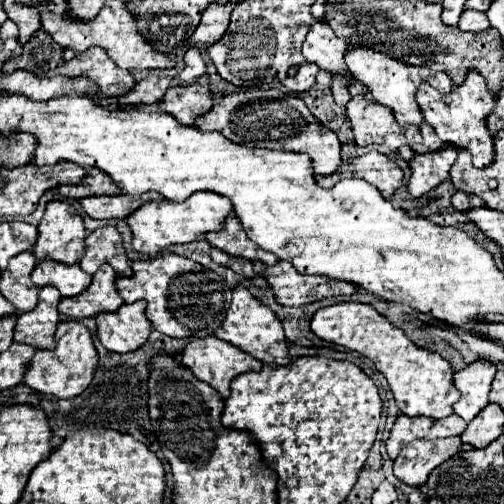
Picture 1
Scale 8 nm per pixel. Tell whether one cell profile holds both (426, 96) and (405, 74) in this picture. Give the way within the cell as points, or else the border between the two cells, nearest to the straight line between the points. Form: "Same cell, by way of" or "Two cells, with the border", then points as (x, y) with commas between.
Two cells, with the border (423, 121), (422, 113), (416, 100), (419, 87), (422, 84), (428, 83), (439, 91), (440, 94), (448, 95), (451, 94), (454, 86)

